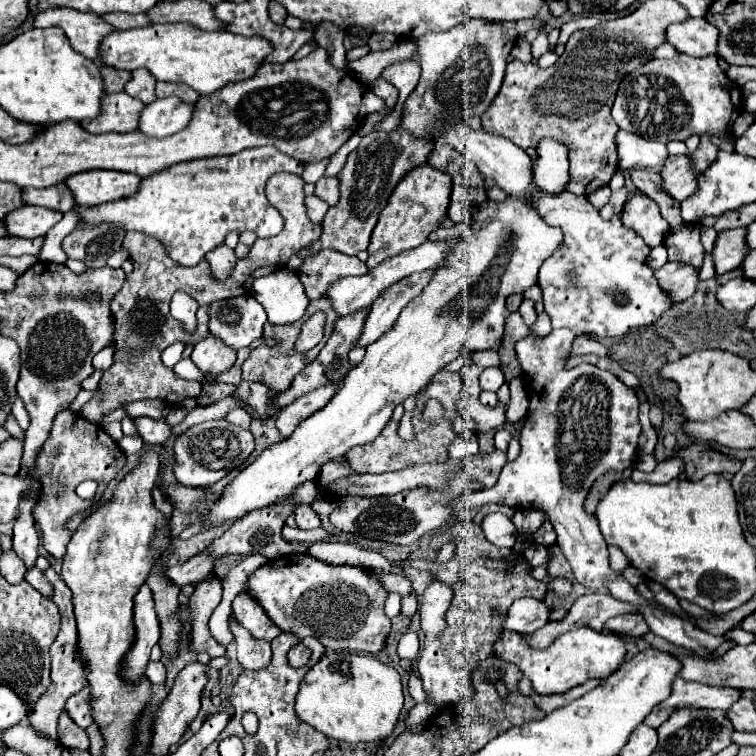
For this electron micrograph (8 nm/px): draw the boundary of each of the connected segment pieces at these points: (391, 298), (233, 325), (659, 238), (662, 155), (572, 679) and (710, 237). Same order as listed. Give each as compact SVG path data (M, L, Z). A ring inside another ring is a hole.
M432 270L418 272L418 274L412 274L404 280L400 280L392 288L384 290L376 298L376 304L372 304L372 310L364 322L362 334L354 342L354 346L368 346L368 344L376 342L386 330L390 330L392 324L398 320L400 310L408 302L412 302L416 296L420 296L420 292L430 282L430 278L432 278Z
M246 296L218 300L210 306L212 334L236 350L258 340L262 336L264 324L264 308L256 300L246 300Z
M634 196L624 206L622 224L638 232L638 236L642 236L650 248L660 246L670 230L668 222L660 214L658 204L646 196Z
M618 130L616 134L616 152L622 170L632 168L658 168L666 162L668 150L666 144L656 140L644 140L632 132Z
M576 628L566 634L560 634L552 646L544 650L532 648L523 634L503 630L500 638L494 642L494 652L506 662L514 662L524 670L524 676L532 682L532 688L536 694L564 694L574 686L584 684L590 678L608 678L612 670L618 668L618 664L626 656L626 644L610 634L610 630L596 632L592 628Z
M701 226L700 240L704 246L705 252L710 253L717 238L717 232L712 227Z

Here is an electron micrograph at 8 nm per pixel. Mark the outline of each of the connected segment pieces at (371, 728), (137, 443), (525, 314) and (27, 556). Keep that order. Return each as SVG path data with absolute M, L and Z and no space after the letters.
M326 650L300 684L296 694L296 714L328 738L348 744L378 742L394 730L402 702L400 674L392 666L372 656Z
M138 436L122 438L118 444L120 444L120 448L122 448L126 454L136 454L136 452L142 448L142 438L138 438Z
M522 300L518 312L520 312L522 320L524 320L528 326L534 324L534 320L536 320L536 310L534 310L534 302L532 302L532 300Z
M24 500L24 504L20 504L20 516L16 516L14 520L14 534L12 534L12 542L14 542L14 550L16 554L24 560L26 568L32 568L36 558L38 558L38 532L34 528L34 518L32 518L32 500Z

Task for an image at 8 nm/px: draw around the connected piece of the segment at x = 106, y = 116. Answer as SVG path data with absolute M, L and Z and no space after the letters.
M126 92L104 94L102 96L102 112L92 120L82 120L82 128L90 134L106 134L106 132L134 132L138 128L138 116L144 104L140 100L128 96Z

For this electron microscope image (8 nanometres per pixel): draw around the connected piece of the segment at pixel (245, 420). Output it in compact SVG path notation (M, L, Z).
M234 408L232 412L228 412L224 418L230 420L230 424L242 426L242 428L250 428L250 422L252 422L252 418L244 410L238 410L238 408Z

